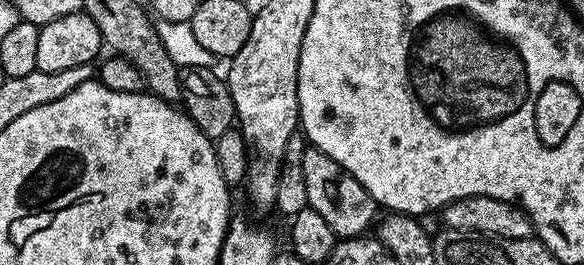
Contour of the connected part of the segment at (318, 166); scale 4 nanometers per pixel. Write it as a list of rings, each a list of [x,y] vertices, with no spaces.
[[[313,147],[304,151],[304,183],[308,187],[309,209],[324,215],[324,223],[332,227],[335,238],[361,237],[370,224],[370,228],[375,224],[380,206],[356,179],[352,179],[352,175],[348,175],[348,171],[344,171],[344,167],[340,167],[340,163],[336,163],[336,159],[328,159],[324,151]]]

